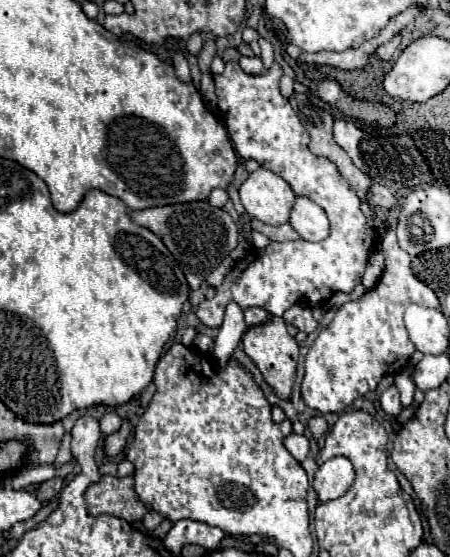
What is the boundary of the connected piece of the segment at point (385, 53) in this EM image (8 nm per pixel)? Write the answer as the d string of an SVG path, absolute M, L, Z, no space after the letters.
M401 34L393 36L393 38L391 38L387 44L383 44L383 46L379 46L379 48L377 48L377 56L379 56L381 60L389 60L389 58L393 56L393 52L397 50L399 42L401 42Z

